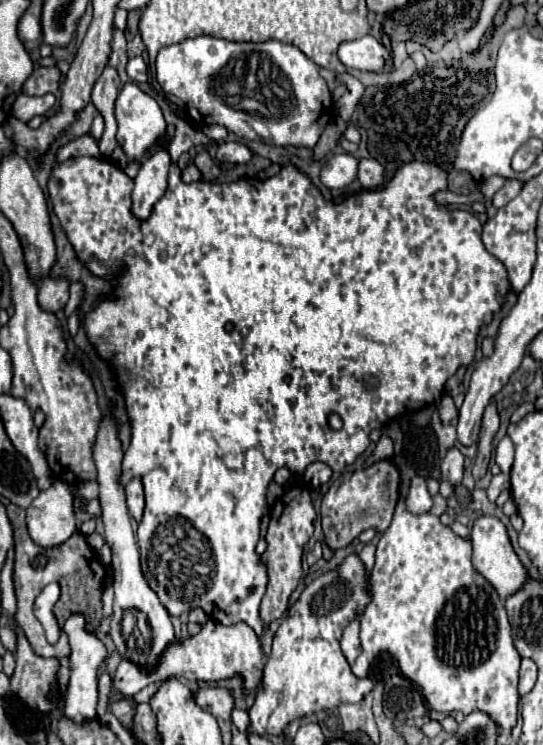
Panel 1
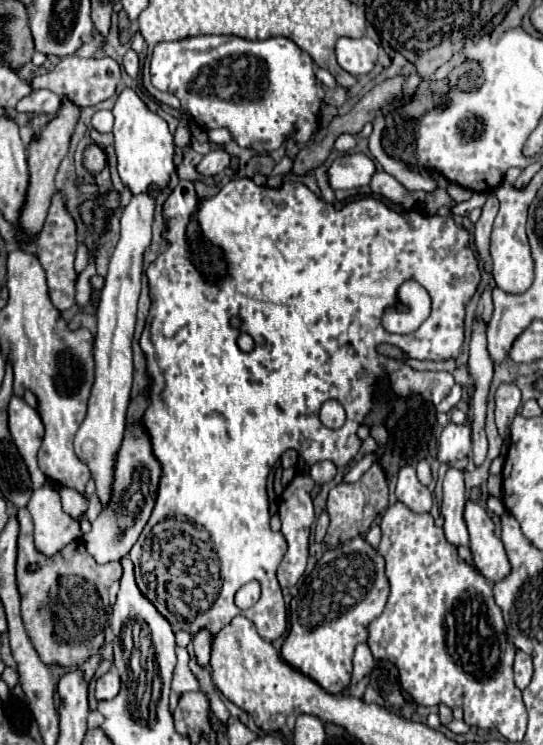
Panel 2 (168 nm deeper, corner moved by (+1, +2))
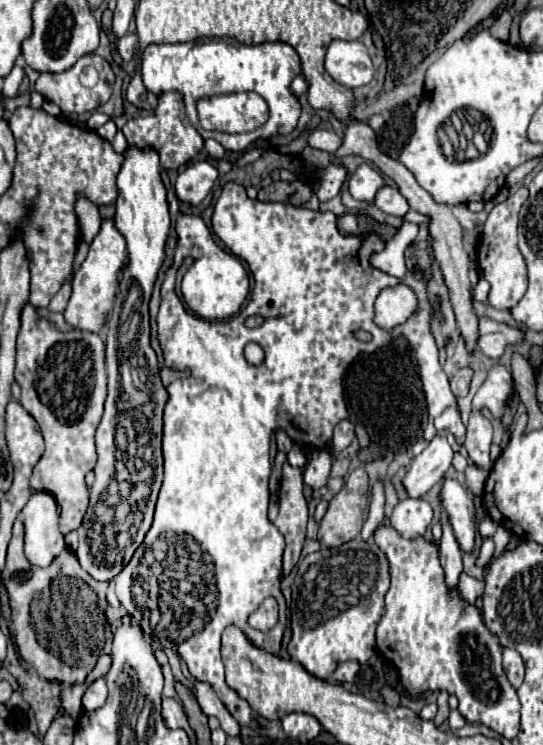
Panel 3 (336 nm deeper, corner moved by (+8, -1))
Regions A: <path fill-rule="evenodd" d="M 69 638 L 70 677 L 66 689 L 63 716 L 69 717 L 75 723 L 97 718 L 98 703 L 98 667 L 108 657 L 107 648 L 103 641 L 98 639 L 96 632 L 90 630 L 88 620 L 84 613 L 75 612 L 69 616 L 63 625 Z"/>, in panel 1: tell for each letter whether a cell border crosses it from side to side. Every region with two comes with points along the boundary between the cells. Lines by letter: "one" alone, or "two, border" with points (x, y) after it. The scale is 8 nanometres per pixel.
A: one

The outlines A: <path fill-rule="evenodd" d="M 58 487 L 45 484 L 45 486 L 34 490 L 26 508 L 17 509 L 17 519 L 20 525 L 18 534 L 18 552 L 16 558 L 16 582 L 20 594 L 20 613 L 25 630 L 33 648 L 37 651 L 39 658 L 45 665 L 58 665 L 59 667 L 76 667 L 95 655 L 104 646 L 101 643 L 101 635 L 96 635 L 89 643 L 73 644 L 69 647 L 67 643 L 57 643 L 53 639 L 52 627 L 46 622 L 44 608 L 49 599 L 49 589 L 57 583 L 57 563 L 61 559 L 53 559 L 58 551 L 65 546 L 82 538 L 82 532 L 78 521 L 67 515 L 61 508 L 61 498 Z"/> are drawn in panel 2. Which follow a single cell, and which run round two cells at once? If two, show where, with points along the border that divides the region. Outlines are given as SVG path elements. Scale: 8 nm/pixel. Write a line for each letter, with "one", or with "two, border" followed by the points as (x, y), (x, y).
A: two, border (27, 508), (33, 525), (33, 544), (40, 552), (51, 556)

